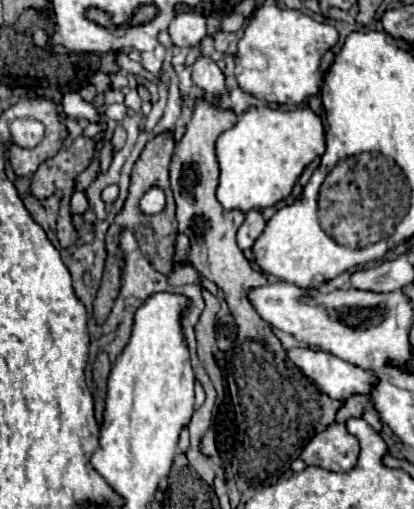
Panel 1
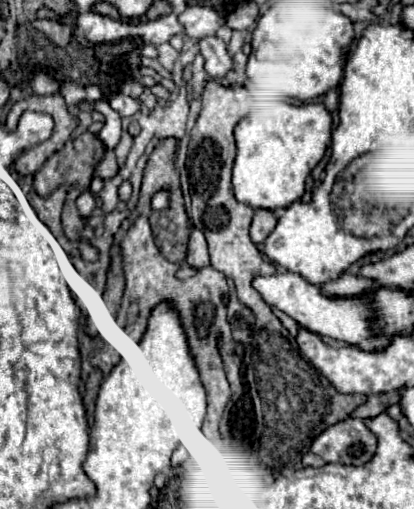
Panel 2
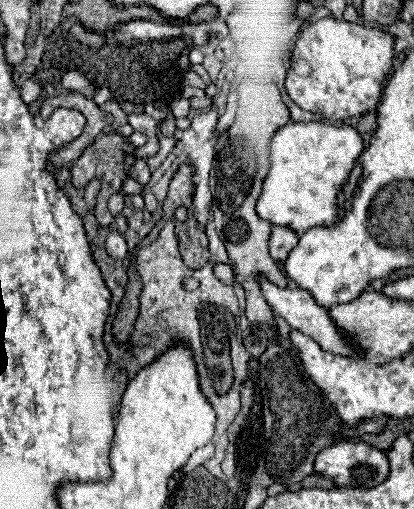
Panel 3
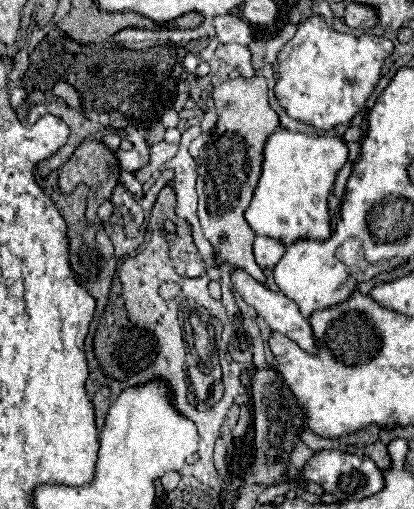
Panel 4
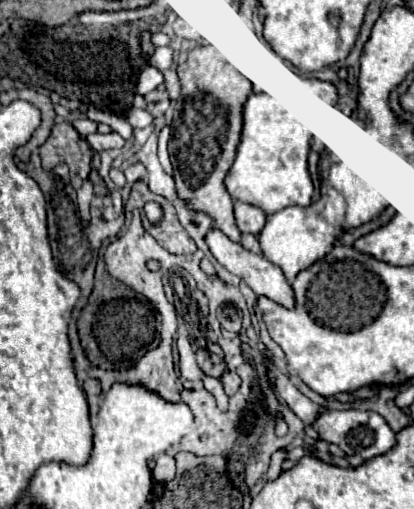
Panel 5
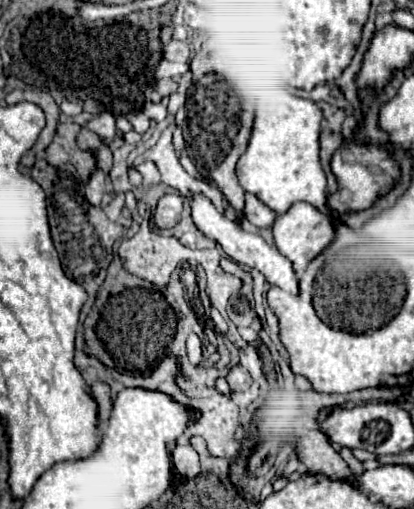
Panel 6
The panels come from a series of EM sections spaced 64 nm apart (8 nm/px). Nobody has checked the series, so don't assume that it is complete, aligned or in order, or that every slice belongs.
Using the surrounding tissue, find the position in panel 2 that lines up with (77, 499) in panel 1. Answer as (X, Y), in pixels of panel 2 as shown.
(68, 505)

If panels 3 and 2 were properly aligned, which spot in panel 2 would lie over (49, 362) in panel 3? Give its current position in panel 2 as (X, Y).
(19, 378)

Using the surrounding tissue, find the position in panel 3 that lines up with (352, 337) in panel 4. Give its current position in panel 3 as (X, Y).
(366, 331)

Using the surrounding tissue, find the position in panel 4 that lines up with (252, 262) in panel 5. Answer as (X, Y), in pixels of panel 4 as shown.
(268, 295)

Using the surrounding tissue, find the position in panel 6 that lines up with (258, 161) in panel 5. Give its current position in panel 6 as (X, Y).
(264, 155)

